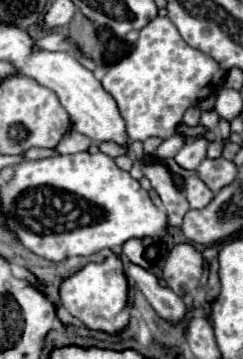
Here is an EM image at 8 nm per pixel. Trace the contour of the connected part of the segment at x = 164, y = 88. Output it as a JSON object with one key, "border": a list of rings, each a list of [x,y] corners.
{"border":[[[155,17],[139,31],[133,53],[109,67],[101,85],[119,107],[119,113],[125,119],[127,143],[131,145],[133,141],[145,141],[149,137],[171,137],[181,125],[185,111],[223,85],[223,75],[225,71],[215,59],[189,47],[167,17]]]}

